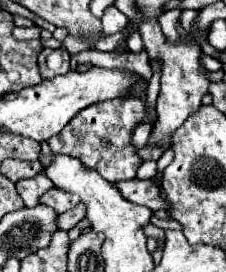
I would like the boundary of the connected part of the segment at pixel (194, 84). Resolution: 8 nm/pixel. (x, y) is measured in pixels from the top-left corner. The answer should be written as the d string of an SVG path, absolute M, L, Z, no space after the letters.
M143 17L138 29L140 29L140 35L142 35L142 41L144 41L144 47L146 47L148 55L152 59L160 59L162 61L160 95L158 95L158 103L156 103L158 119L156 119L152 135L150 135L150 145L152 145L154 141L160 141L162 137L166 137L172 131L176 131L194 111L198 111L200 99L208 93L208 83L210 81L206 79L208 71L198 61L202 49L200 49L200 43L196 41L194 33L188 33L188 37L180 39L176 45L168 45L157 20Z

